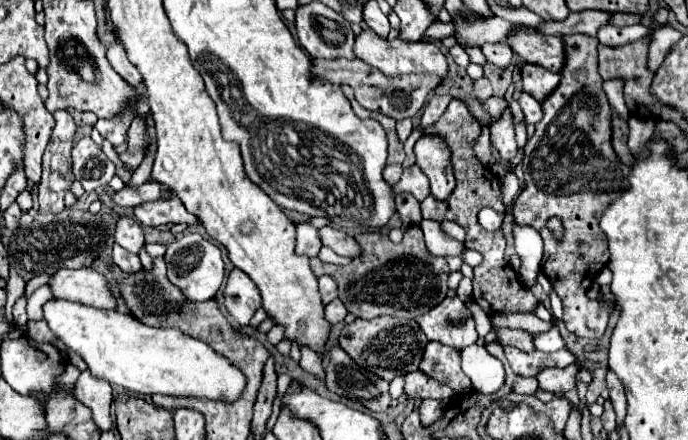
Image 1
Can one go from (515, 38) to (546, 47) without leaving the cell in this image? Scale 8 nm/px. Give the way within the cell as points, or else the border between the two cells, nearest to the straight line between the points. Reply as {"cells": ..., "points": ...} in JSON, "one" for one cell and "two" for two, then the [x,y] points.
{"cells":"one","points":[[531,41]]}

